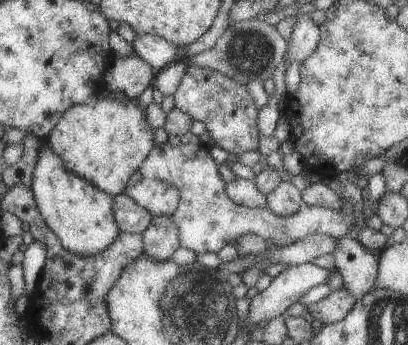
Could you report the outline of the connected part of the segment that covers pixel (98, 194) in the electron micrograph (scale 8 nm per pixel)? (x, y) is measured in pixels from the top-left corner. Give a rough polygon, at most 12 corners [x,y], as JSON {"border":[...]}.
{"border":[[41,141],[31,189],[69,252],[95,256],[120,232],[114,195]]}

